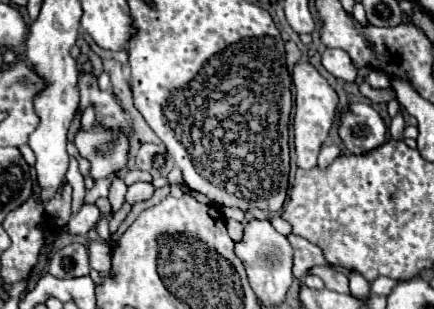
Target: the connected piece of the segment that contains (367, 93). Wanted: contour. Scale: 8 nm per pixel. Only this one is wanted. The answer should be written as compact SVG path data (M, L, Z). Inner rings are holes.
M366 82L360 86L360 92L362 92L365 97L376 103L388 103L390 98L394 98L394 95L391 92L391 88L374 89L371 86L368 86Z

